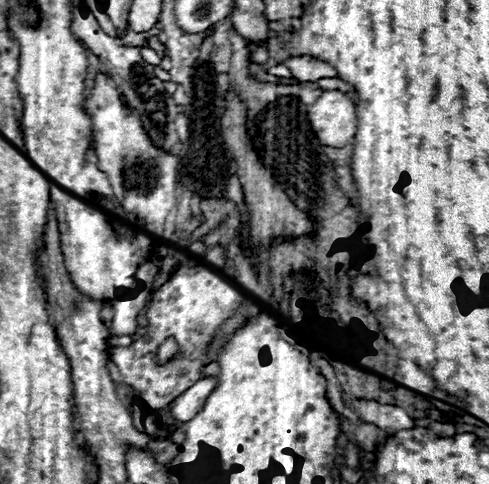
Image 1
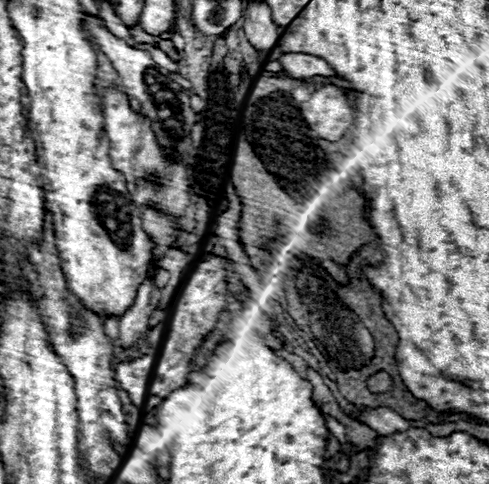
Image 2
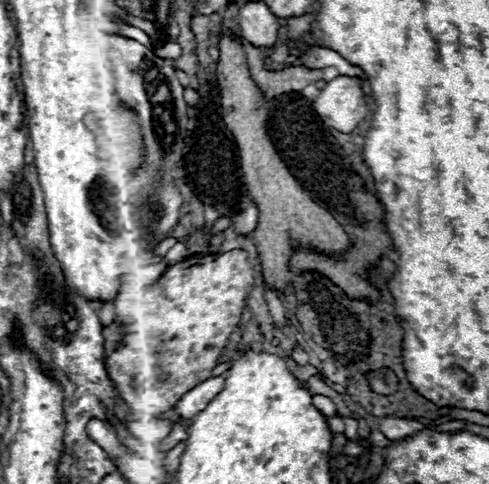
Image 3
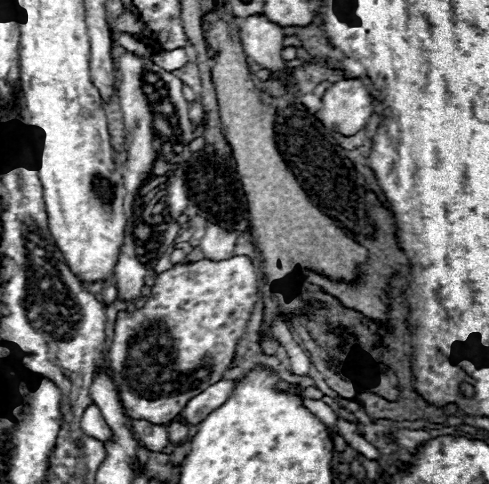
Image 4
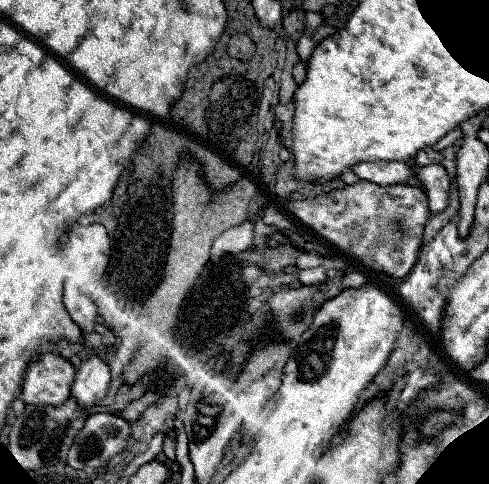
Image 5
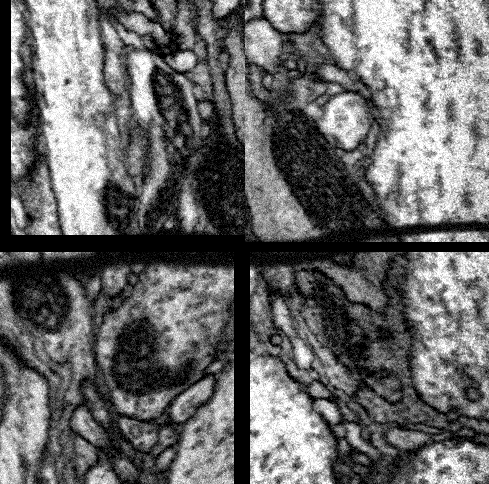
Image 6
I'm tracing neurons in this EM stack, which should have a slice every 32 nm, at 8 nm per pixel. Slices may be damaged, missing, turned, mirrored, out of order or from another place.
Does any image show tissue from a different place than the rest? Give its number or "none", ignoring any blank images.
none

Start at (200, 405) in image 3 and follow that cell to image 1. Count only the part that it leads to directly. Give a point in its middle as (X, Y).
(186, 407)

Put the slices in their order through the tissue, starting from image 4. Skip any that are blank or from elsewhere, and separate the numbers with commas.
4, 6, 3, 5, 2, 1

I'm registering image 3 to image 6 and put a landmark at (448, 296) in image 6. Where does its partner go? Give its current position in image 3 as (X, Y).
(444, 290)

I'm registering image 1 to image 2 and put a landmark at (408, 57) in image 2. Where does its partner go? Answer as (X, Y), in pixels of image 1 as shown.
(417, 62)

